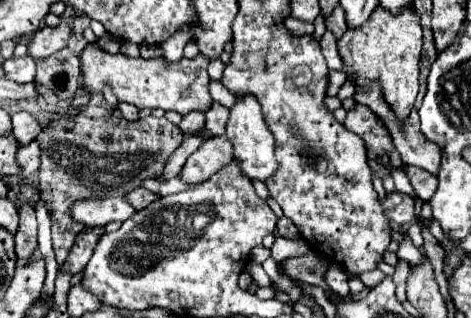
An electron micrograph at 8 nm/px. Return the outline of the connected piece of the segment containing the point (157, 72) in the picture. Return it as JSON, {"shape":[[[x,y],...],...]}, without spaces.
{"shape":[[[88,44],[80,54],[80,62],[84,72],[84,82],[90,90],[102,92],[104,86],[110,86],[118,102],[128,102],[134,104],[136,108],[162,108],[164,112],[174,110],[184,116],[192,110],[206,112],[208,104],[212,104],[208,92],[210,76],[206,72],[210,60],[202,54],[198,54],[194,60],[182,58],[176,64],[172,64],[164,58],[144,60],[144,58],[130,58],[124,54],[108,54],[100,50],[98,44]]]}

